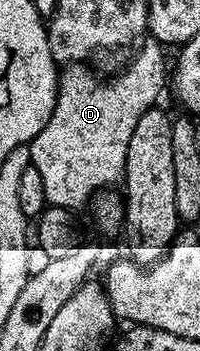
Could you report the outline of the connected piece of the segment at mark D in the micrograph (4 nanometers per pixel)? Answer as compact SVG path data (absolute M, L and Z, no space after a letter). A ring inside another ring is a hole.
M147 38L138 48L139 53L132 58L131 65L108 84L98 80L86 63L66 65L58 73L59 93L55 96L53 114L29 145L32 165L37 174L41 174L41 182L45 182L48 205L79 210L96 194L124 179L133 129L145 110L156 107L158 100L155 99L163 88L165 92L169 80L169 60L163 57L164 45Z

